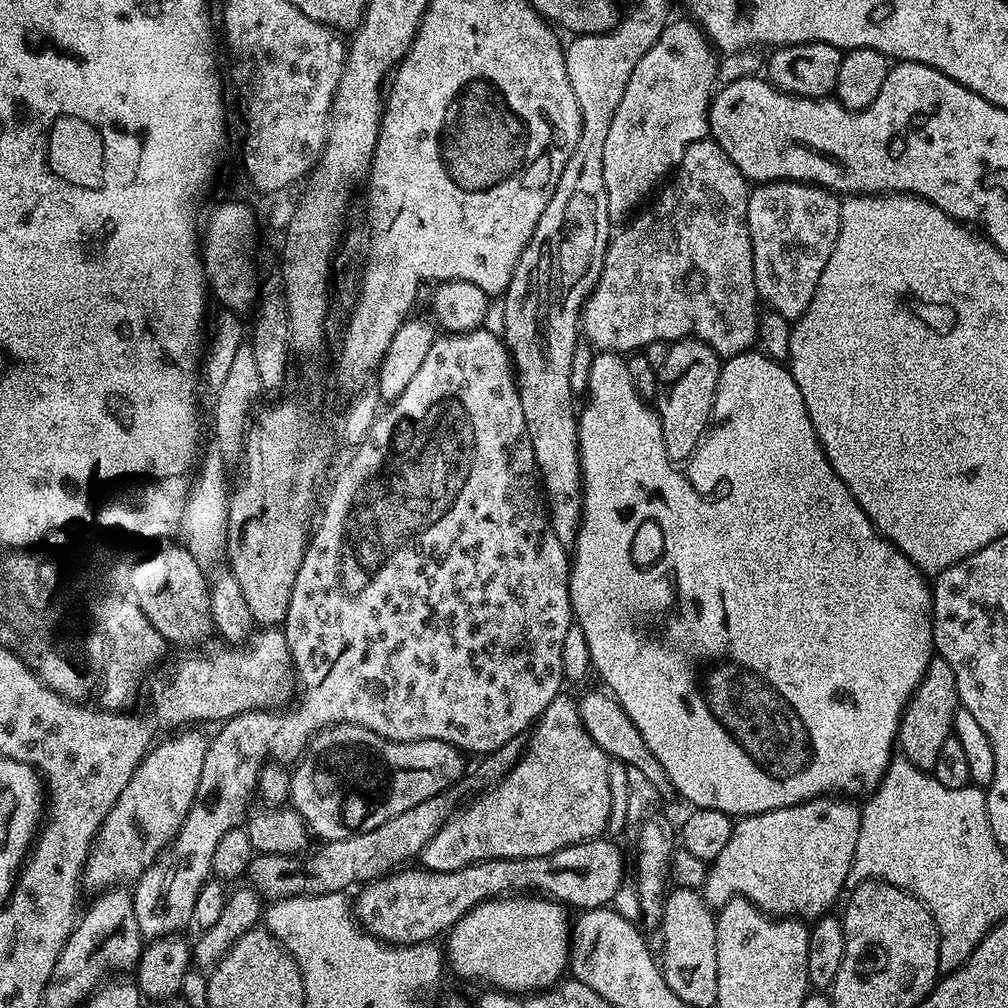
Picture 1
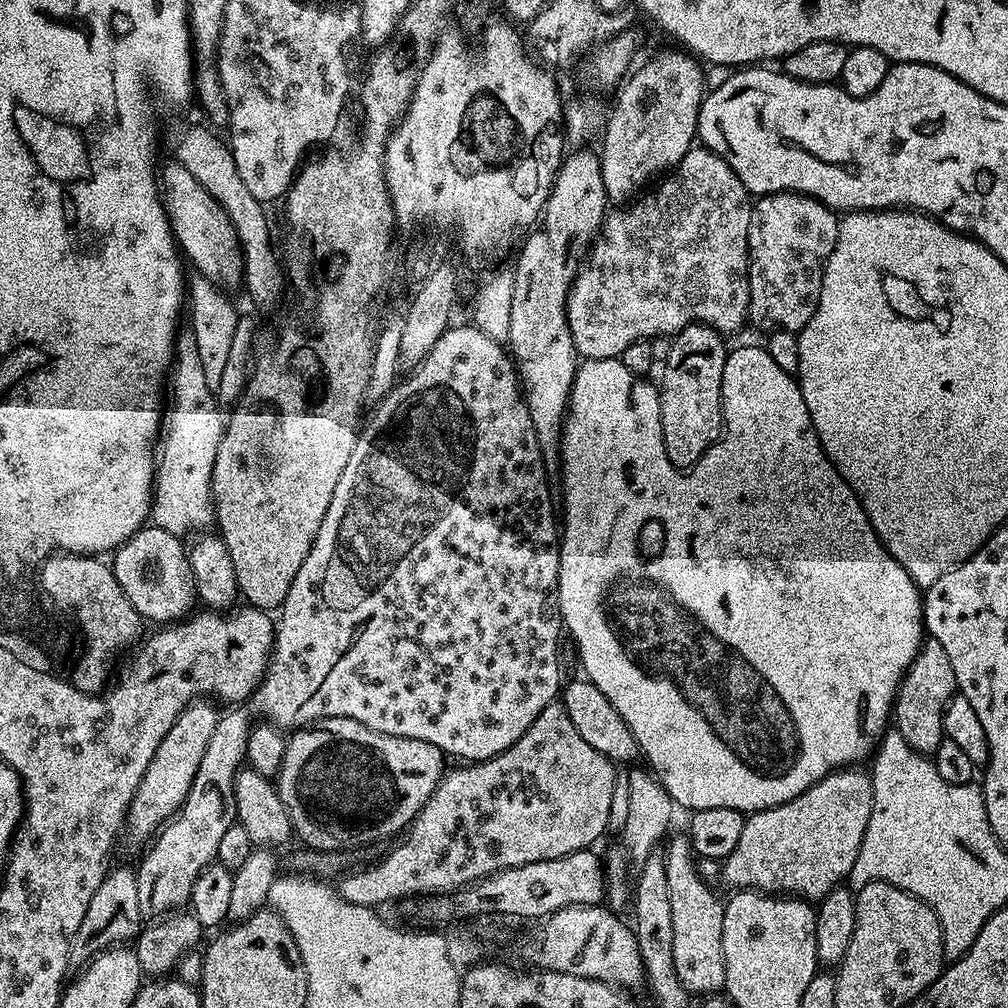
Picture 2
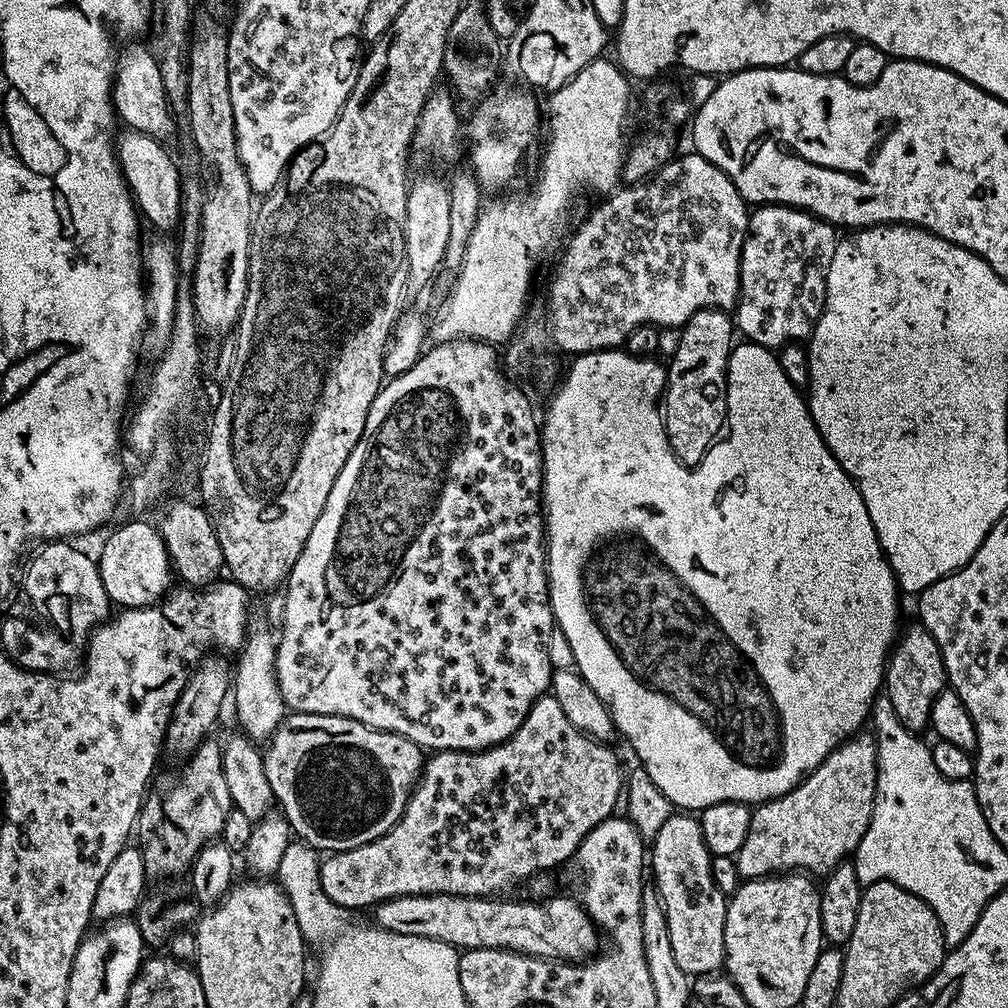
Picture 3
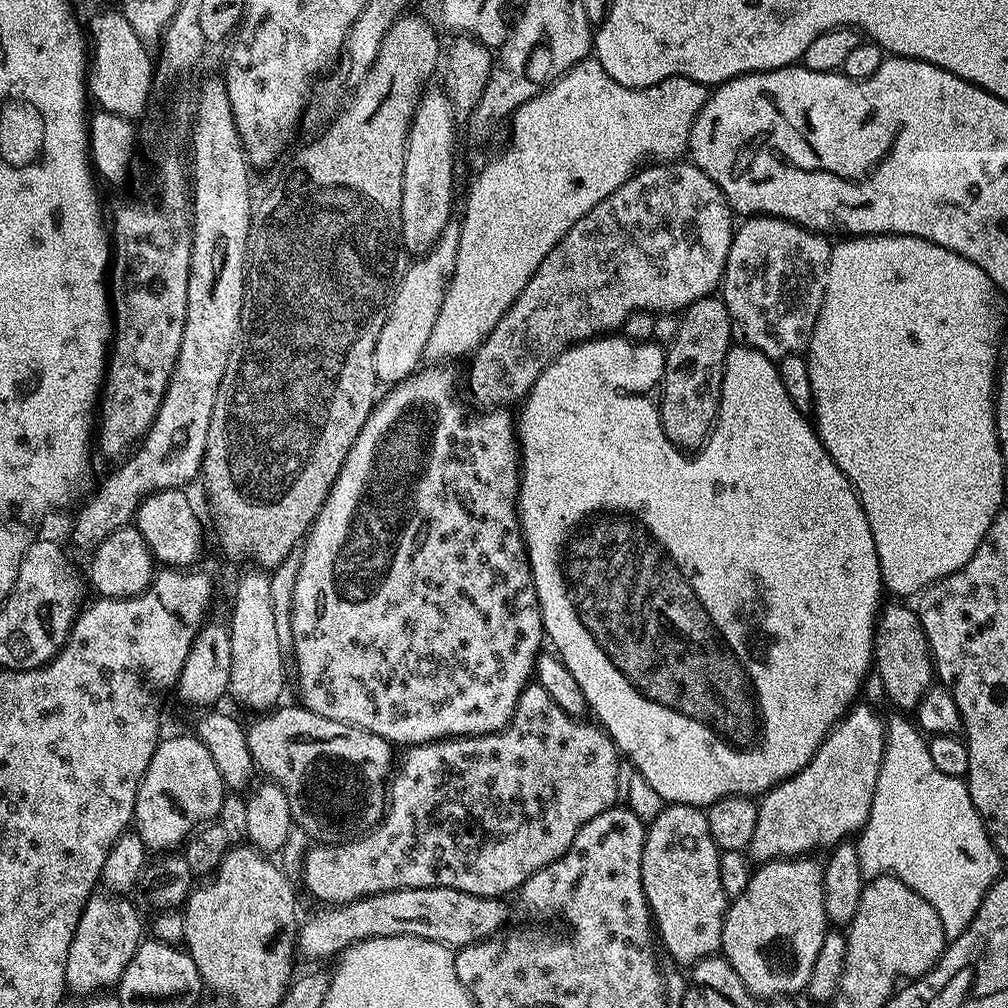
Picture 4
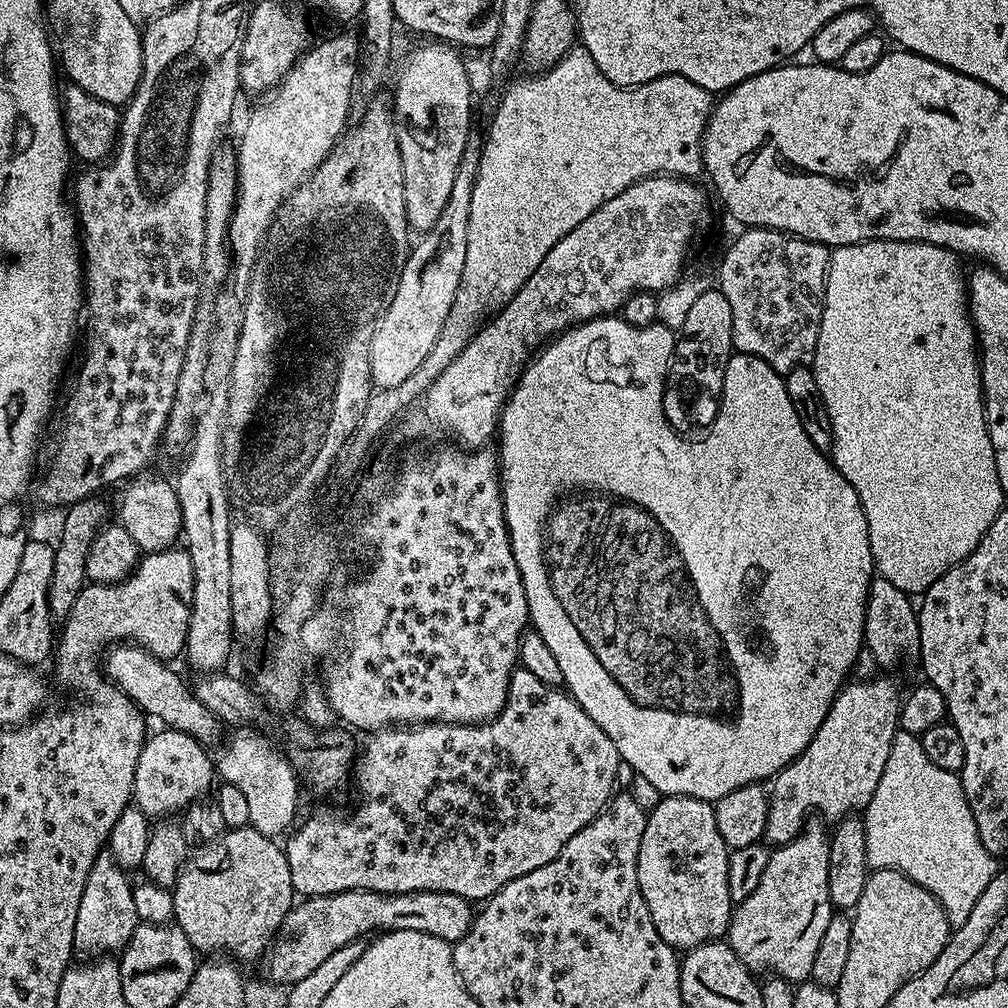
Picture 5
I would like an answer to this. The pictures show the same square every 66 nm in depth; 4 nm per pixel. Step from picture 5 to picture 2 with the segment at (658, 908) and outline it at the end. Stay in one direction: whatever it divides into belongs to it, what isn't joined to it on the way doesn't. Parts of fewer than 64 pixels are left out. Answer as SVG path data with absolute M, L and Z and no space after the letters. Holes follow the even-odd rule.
M680 834L669 842L664 852L666 862L666 882L670 886L670 911L674 922L674 970L689 994L704 992L716 994L724 987L724 955L722 954L722 918L724 904L716 897L717 893L696 873L697 857L692 850L692 841Z

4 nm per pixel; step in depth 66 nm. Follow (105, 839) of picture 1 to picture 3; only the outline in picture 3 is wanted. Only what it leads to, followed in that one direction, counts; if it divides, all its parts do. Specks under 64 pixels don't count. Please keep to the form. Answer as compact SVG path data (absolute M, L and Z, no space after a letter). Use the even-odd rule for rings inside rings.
M212 654L200 661L189 676L178 702L172 707L172 717L164 735L164 748L179 758L187 758L195 752L198 745L209 739L212 727L224 708L224 700L230 696L230 668Z

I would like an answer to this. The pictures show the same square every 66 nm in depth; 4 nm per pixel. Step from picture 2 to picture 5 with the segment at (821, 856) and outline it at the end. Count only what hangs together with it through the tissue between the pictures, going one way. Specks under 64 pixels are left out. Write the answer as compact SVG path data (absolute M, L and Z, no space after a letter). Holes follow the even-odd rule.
M887 675L845 683L834 698L822 726L818 726L818 734L810 738L810 746L806 746L800 757L786 765L771 781L764 831L764 840L769 845L779 846L793 840L804 830L806 821L813 813L819 814L825 821L839 822L845 816L863 813L870 798L874 798L874 790L882 779L882 770L886 770L886 758L890 758L890 746L898 731L902 703L899 686L884 676Z

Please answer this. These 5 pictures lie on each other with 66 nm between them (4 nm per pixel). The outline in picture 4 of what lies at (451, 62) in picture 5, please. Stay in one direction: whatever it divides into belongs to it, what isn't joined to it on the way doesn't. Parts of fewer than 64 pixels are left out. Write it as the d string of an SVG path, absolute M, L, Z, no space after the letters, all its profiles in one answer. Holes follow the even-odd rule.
M428 91L421 95L420 104L412 116L412 125L408 127L408 145L404 151L402 238L404 249L409 254L423 254L431 251L438 242L443 228L453 219L452 175L454 158L458 154L456 121L458 116L446 95L435 96Z

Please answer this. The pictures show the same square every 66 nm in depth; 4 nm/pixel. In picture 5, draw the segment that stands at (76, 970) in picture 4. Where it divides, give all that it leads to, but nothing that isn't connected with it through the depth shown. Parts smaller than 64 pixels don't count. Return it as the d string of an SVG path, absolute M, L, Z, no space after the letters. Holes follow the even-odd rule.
M102 854L94 858L90 874L86 874L86 886L82 890L82 902L78 902L78 918L74 922L72 947L77 953L88 952L84 954L96 958L101 954L116 954L127 948L128 939L134 934L138 923L128 876L129 873L120 867L113 856Z

